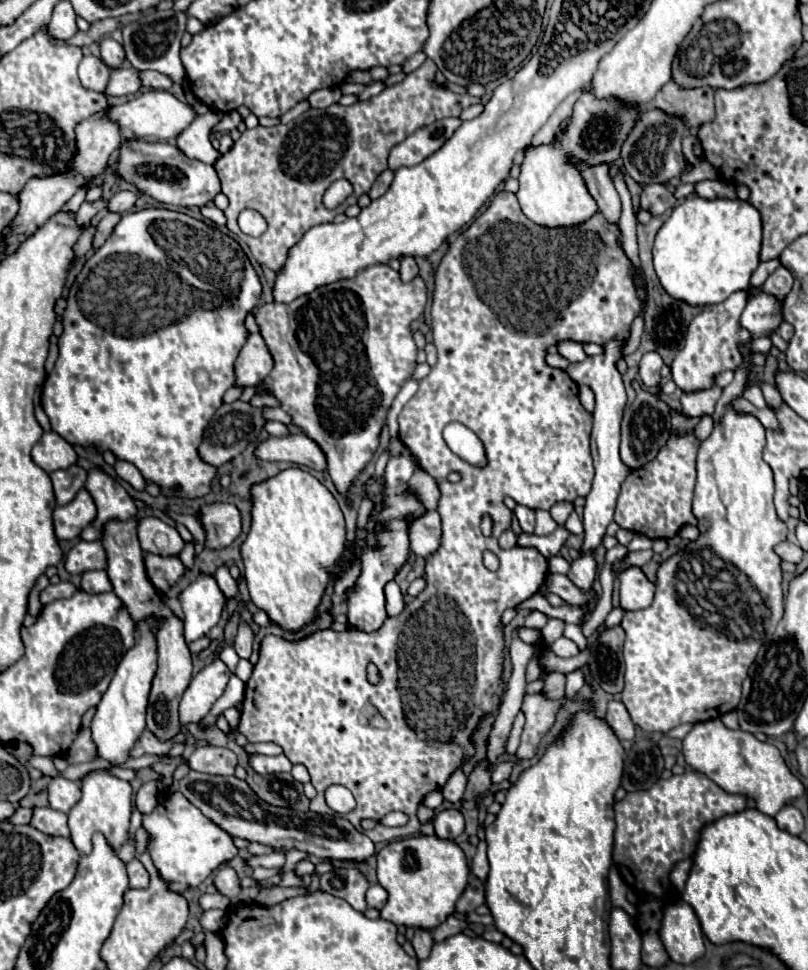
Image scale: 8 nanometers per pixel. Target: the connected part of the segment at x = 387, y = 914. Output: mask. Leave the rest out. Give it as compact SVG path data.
M417 834L393 840L377 852L377 878L379 884L389 892L381 918L397 926L403 924L407 928L433 930L455 912L455 904L469 880L469 866L463 850L453 840L443 840L435 834Z

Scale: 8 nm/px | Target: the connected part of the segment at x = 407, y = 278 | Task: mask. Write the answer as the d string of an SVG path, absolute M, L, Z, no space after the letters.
M401 256L401 268L399 268L399 274L401 274L401 280L403 282L411 282L417 274L419 274L419 268L417 268L417 262L413 256Z

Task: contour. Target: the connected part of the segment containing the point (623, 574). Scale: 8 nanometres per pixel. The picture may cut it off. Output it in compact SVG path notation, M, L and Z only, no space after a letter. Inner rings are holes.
M629 566L621 570L619 574L621 580L621 608L623 610L639 610L651 606L655 584L649 582L649 578L643 574L641 568Z

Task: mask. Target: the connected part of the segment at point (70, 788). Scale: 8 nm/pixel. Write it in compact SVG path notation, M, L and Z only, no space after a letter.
M63 776L51 778L47 790L49 790L49 806L59 812L69 812L81 796L79 784L73 780L67 780Z

